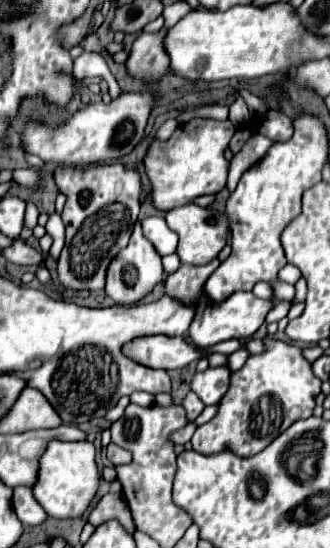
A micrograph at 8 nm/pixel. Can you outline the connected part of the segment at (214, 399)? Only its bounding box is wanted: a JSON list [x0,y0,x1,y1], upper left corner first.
[190,368,230,404]

